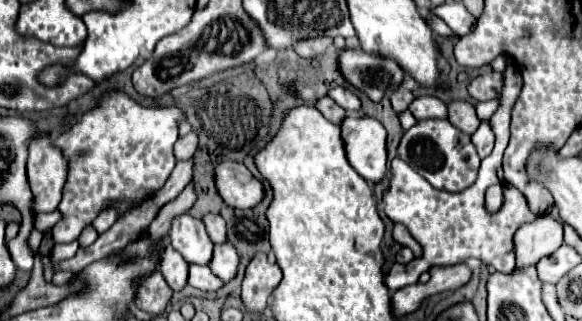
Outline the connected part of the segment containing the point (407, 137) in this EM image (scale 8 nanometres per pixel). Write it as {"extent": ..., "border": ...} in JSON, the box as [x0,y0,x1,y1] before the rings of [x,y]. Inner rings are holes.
{"extent":[398,118,480,192],"border":[[[446,118],[418,120],[418,124],[402,134],[398,144],[398,158],[410,164],[434,188],[448,192],[462,192],[464,188],[472,186],[480,168],[480,158],[474,144],[470,142],[470,136],[452,126]]]}

